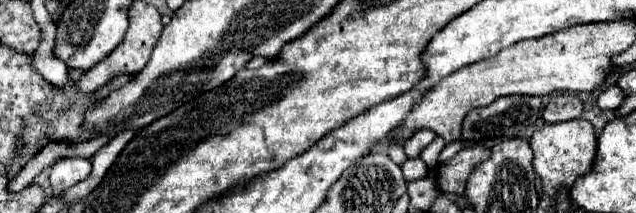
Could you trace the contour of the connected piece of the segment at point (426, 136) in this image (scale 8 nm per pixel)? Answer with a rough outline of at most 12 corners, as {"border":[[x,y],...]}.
{"border":[[420,130],[404,144],[408,158],[418,158],[436,132]]}

